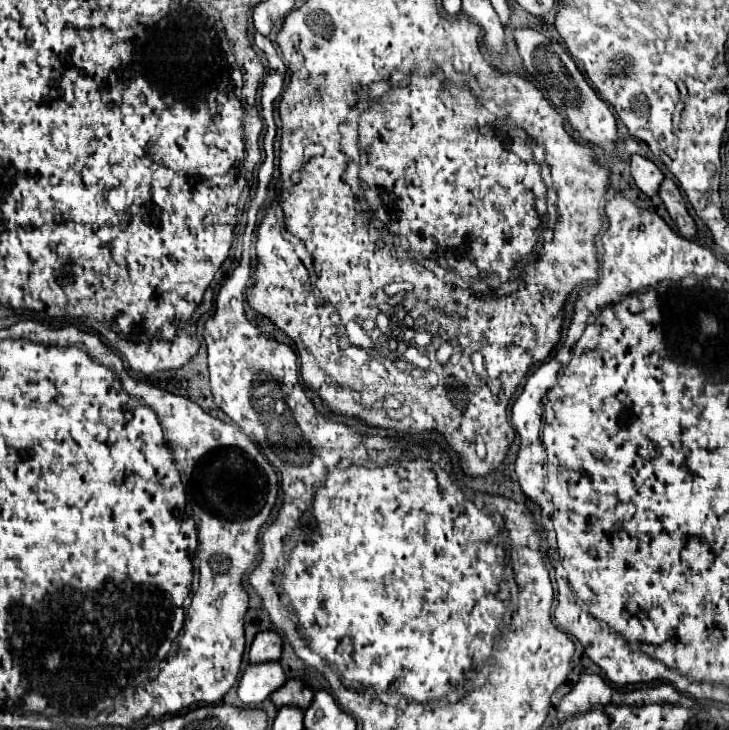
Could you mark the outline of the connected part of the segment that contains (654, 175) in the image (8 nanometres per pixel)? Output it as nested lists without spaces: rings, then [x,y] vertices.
[[[633,154],[631,156],[631,174],[635,178],[635,184],[647,194],[647,196],[655,196],[659,192],[659,186],[663,182],[663,172],[659,170],[657,164],[653,164],[651,160]]]

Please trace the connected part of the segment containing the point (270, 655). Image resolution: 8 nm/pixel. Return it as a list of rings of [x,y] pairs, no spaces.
[[[265,630],[265,632],[259,632],[255,636],[251,650],[249,650],[249,660],[251,660],[251,664],[267,662],[267,660],[279,660],[281,650],[283,650],[281,634],[275,630]]]

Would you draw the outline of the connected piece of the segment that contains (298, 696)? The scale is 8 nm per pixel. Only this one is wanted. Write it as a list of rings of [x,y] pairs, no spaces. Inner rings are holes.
[[[289,678],[279,690],[271,694],[271,700],[277,708],[291,704],[291,706],[299,706],[305,710],[313,700],[313,688],[301,682],[299,678]]]

